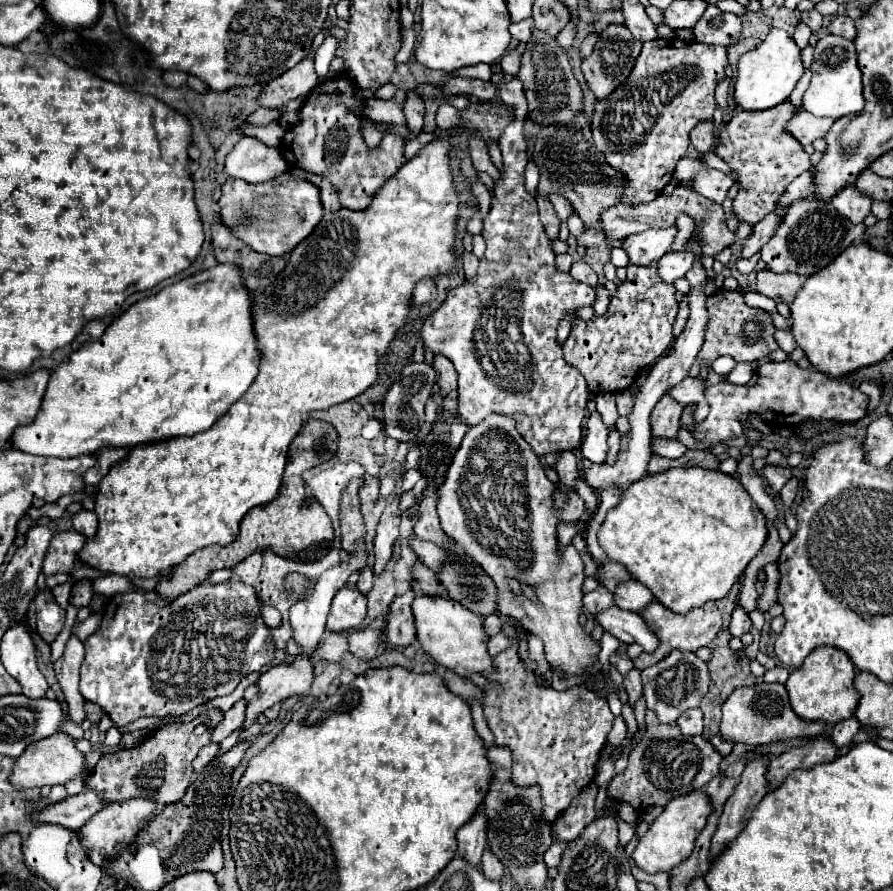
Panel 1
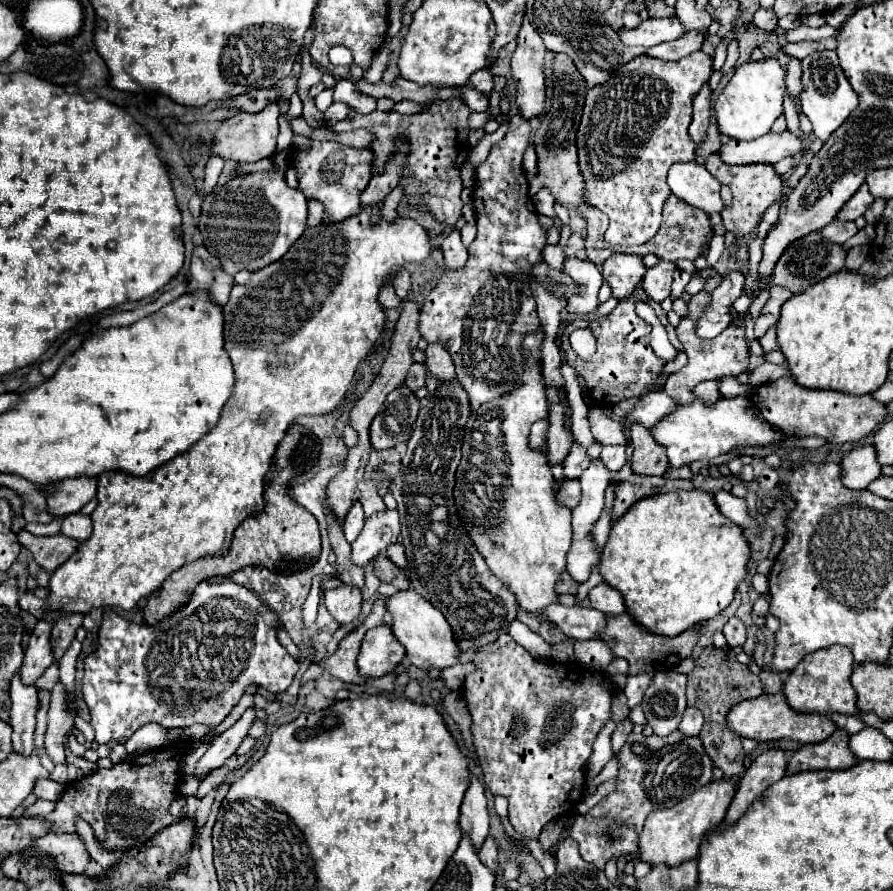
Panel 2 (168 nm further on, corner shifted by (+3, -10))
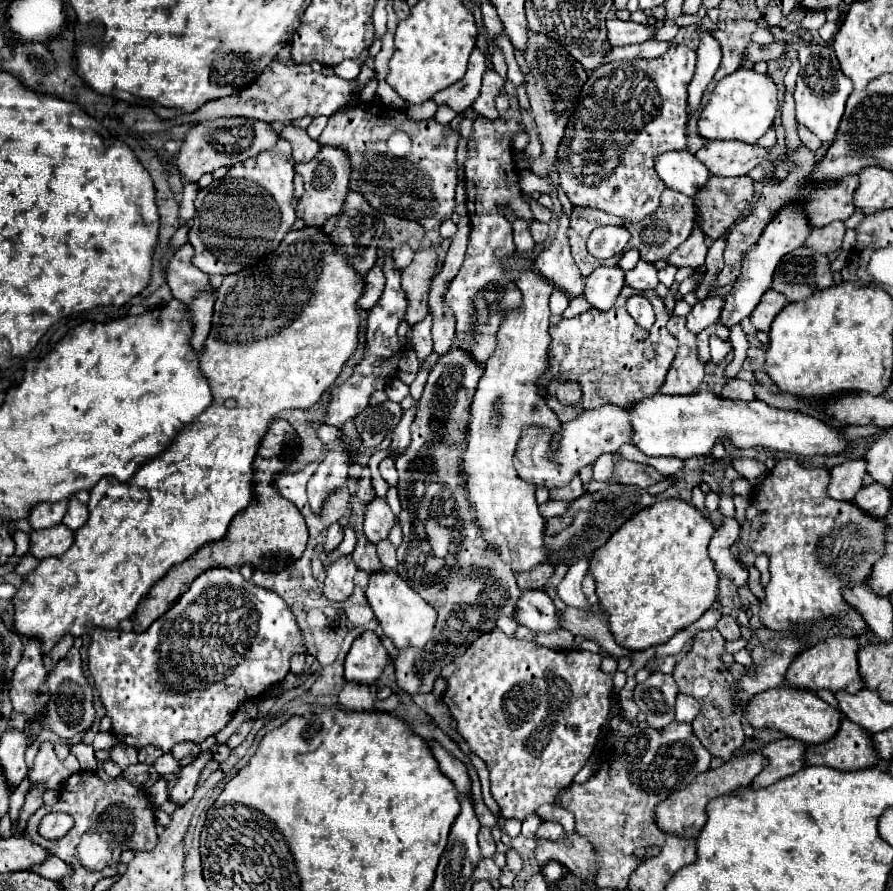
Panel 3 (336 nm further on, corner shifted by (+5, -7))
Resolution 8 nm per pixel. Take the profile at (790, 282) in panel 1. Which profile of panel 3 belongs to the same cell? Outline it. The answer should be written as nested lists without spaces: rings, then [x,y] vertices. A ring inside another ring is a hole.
[[[768,289],[760,303],[756,305],[756,309],[750,313],[750,321],[752,325],[758,329],[758,331],[764,331],[768,333],[770,331],[770,325],[774,321],[774,317],[788,305],[786,297],[782,297],[782,293],[774,291],[774,289]]]

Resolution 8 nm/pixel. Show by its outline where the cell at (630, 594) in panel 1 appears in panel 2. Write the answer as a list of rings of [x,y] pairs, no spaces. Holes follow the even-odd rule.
[[[606,582],[598,584],[596,588],[592,588],[588,598],[592,602],[592,608],[596,608],[596,610],[608,614],[608,616],[620,616],[620,614],[626,612],[624,596],[618,590],[610,588]]]

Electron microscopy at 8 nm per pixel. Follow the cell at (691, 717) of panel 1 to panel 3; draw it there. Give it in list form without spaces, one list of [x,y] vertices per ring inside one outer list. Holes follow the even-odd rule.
[[[678,693],[678,701],[676,701],[676,721],[680,723],[692,723],[692,719],[698,715],[700,705],[694,697]]]

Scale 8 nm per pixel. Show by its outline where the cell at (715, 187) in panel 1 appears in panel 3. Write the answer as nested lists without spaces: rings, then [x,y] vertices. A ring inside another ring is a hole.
[[[684,149],[662,153],[654,161],[654,169],[658,177],[666,183],[666,187],[680,191],[688,197],[694,197],[710,177],[706,167]]]

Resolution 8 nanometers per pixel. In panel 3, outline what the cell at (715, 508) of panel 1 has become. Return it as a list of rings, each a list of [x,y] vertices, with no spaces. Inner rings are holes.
[[[668,499],[654,503],[642,513],[636,513],[598,553],[590,559],[590,575],[596,581],[596,595],[600,609],[608,615],[608,629],[614,641],[630,651],[642,651],[660,643],[666,643],[676,631],[692,625],[710,609],[718,597],[718,573],[708,557],[708,541],[714,533],[714,525],[690,503],[680,499]]]

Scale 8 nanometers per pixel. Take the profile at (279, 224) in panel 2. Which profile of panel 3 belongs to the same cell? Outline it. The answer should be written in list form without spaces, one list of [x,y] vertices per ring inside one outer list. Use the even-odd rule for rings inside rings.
[[[280,137],[272,149],[230,167],[224,179],[212,181],[212,185],[198,191],[188,243],[194,247],[192,263],[200,271],[208,275],[238,273],[280,245],[296,221],[296,213],[290,205],[294,193],[294,165],[292,145]]]

